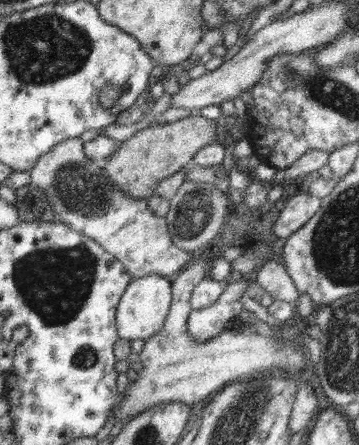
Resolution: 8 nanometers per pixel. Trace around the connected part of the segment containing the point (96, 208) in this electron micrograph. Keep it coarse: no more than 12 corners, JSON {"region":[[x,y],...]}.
{"region":[[84,142],[29,170],[60,222],[131,278],[172,278],[196,256],[110,182]]}

